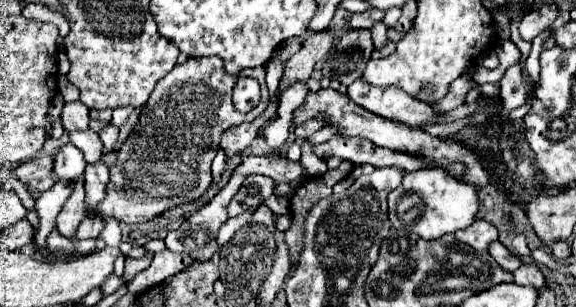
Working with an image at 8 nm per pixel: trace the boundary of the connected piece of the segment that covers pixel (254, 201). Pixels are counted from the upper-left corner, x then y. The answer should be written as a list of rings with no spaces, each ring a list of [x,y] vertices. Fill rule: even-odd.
[[[259,174],[247,176],[245,182],[241,184],[239,192],[227,206],[229,216],[237,216],[251,206],[259,206],[273,194],[273,188],[275,188],[275,182],[269,176],[259,176]]]

